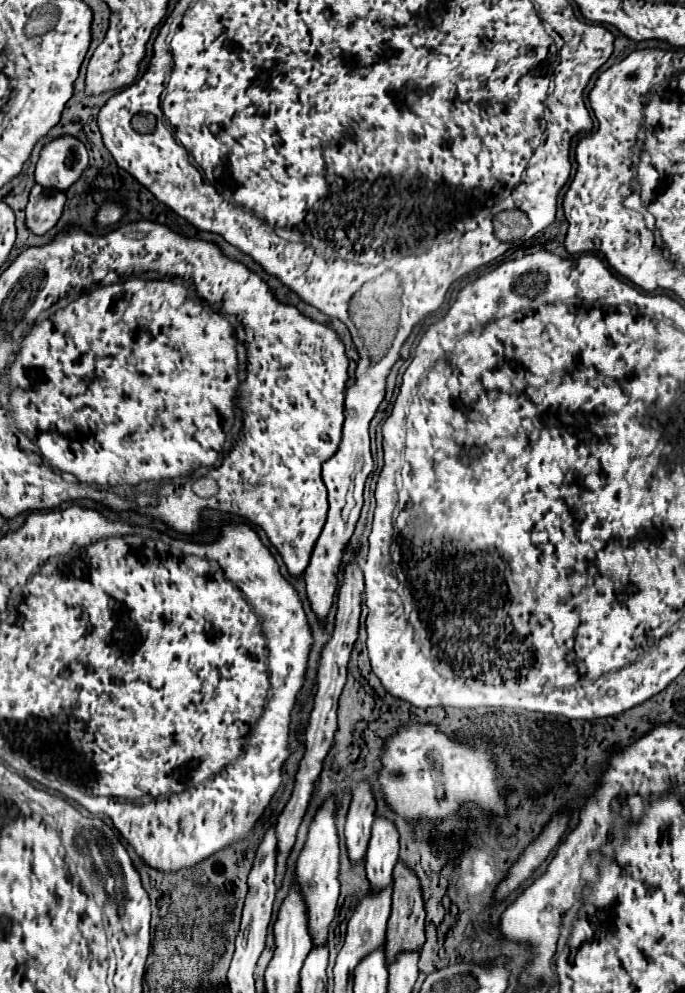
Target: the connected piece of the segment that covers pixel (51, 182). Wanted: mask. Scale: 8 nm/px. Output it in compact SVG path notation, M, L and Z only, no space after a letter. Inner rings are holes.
M61 135L43 145L35 181L47 189L67 191L87 167L87 149L73 135Z

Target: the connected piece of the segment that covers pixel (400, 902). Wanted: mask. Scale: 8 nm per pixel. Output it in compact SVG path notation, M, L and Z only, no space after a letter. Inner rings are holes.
M397 861L397 867L393 871L393 907L391 907L391 917L387 923L387 961L391 963L399 951L409 949L421 949L425 943L425 903L421 895L421 883L419 877L413 869L405 867L403 861Z

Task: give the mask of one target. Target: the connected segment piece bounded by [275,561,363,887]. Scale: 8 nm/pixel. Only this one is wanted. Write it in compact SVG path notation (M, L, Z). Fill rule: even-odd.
M353 561L347 569L345 569L345 583L339 589L339 607L337 607L337 619L335 619L335 631L331 635L331 639L325 643L323 653L321 653L321 661L319 661L319 683L317 683L317 695L315 695L315 705L309 717L309 727L305 733L305 755L299 763L297 775L295 775L295 787L291 793L289 803L285 805L283 813L277 819L277 847L279 847L279 863L277 863L277 887L281 885L281 877L285 871L285 859L295 843L295 835L297 829L301 825L303 813L307 809L307 803L313 795L315 789L315 781L321 773L321 763L333 743L333 731L337 729L337 699L343 691L345 685L345 675L347 675L347 661L353 649L353 643L357 639L357 629L359 629L359 613L361 613L361 593L363 593L363 575L361 569L357 567L357 561Z

